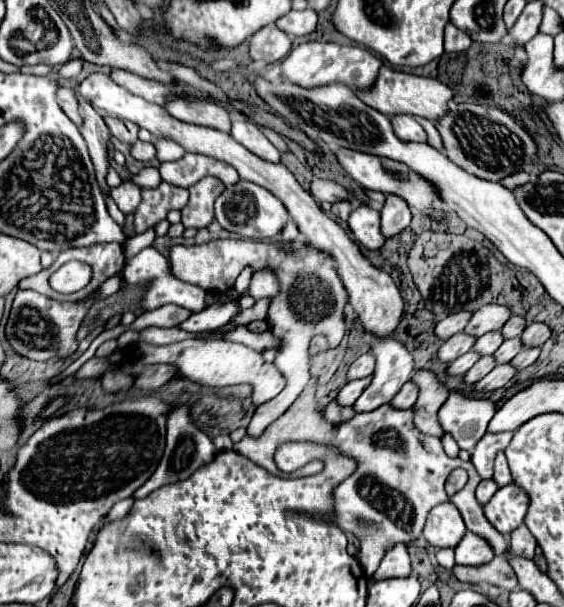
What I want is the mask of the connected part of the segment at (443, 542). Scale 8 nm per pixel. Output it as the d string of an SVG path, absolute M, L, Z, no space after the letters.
M439 504L435 506L423 528L425 540L435 548L455 548L461 538L465 536L465 524L459 510L453 504Z

